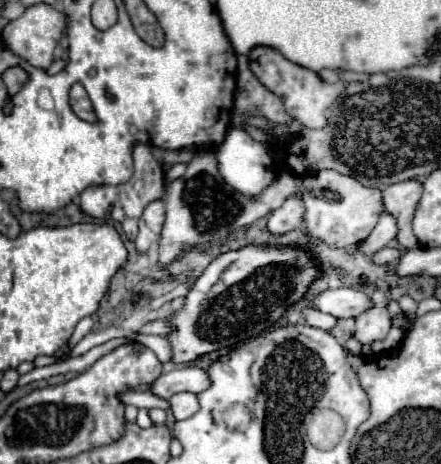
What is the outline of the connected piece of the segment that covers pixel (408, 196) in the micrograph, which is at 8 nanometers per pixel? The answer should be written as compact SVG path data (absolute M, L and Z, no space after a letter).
M419 180L397 182L383 190L385 212L389 212L397 218L397 224L399 224L397 240L407 250L419 246L419 242L413 234L413 228L411 228L411 220L417 210L417 204L421 200L421 194L423 194L423 184Z

